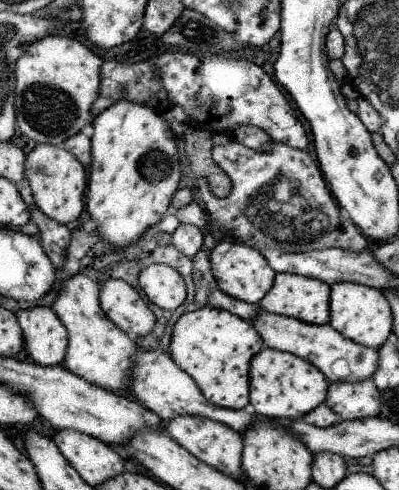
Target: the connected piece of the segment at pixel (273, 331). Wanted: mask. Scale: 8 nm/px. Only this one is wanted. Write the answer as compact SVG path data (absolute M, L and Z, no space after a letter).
M260 305L257 317L254 317L249 323L255 328L255 331L259 332L265 347L305 358L319 369L329 382L372 379L372 375L377 369L379 354L376 349L343 337L330 323L310 324L294 317L265 311Z

